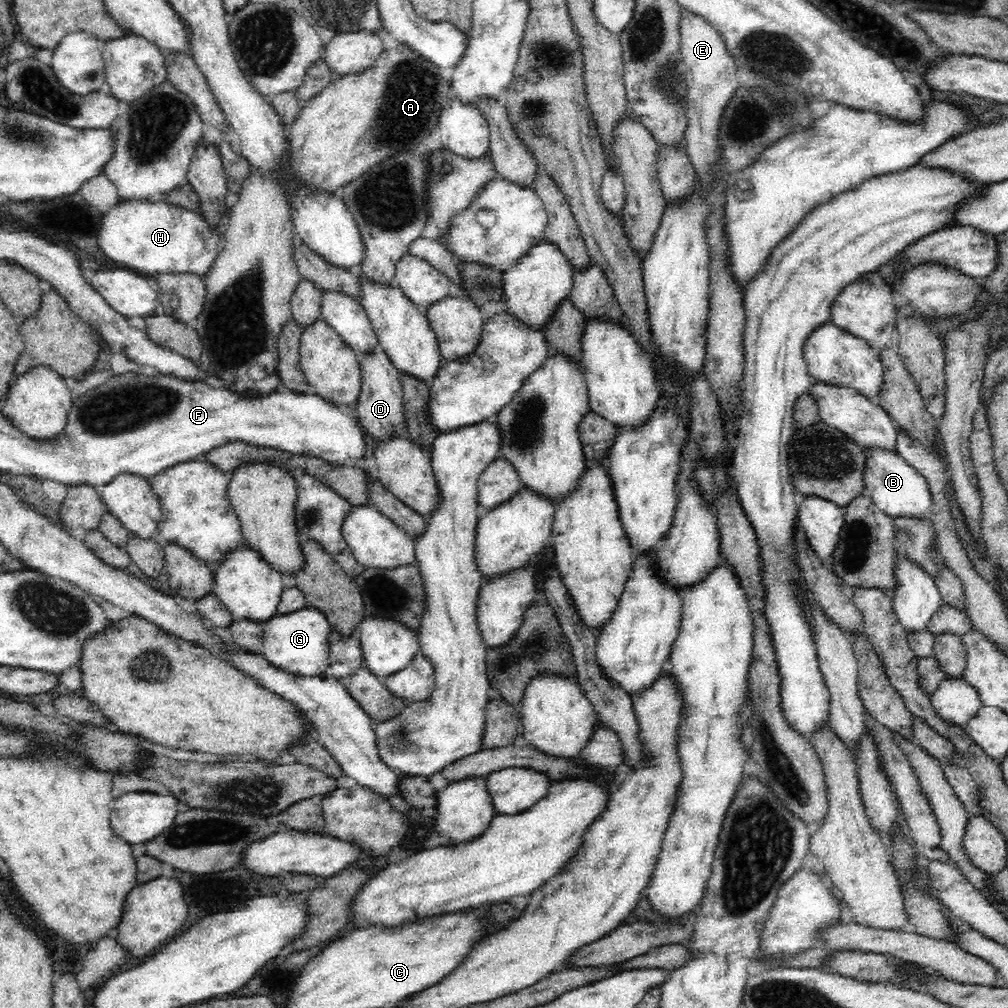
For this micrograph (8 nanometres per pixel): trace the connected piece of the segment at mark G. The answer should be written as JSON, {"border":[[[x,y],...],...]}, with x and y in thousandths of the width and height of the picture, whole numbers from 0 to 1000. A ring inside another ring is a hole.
{"border":[[[302,602],[294,607],[276,609],[262,620],[262,635],[258,648],[272,662],[301,673],[321,670],[328,658],[326,631],[330,624],[323,610],[313,602]]]}

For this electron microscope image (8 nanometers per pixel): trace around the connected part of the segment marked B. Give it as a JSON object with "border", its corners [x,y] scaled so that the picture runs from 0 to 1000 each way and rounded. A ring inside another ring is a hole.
{"border":[[[858,444],[857,482],[856,488],[863,491],[865,498],[887,515],[891,512],[923,511],[924,485],[920,476],[889,447]]]}

